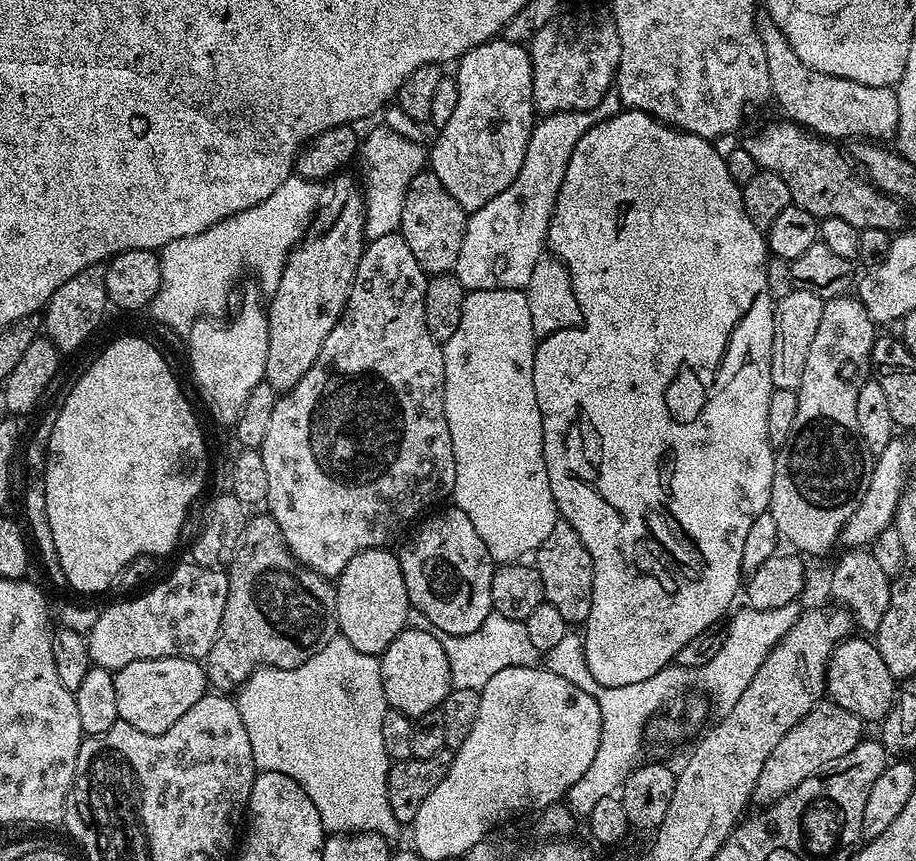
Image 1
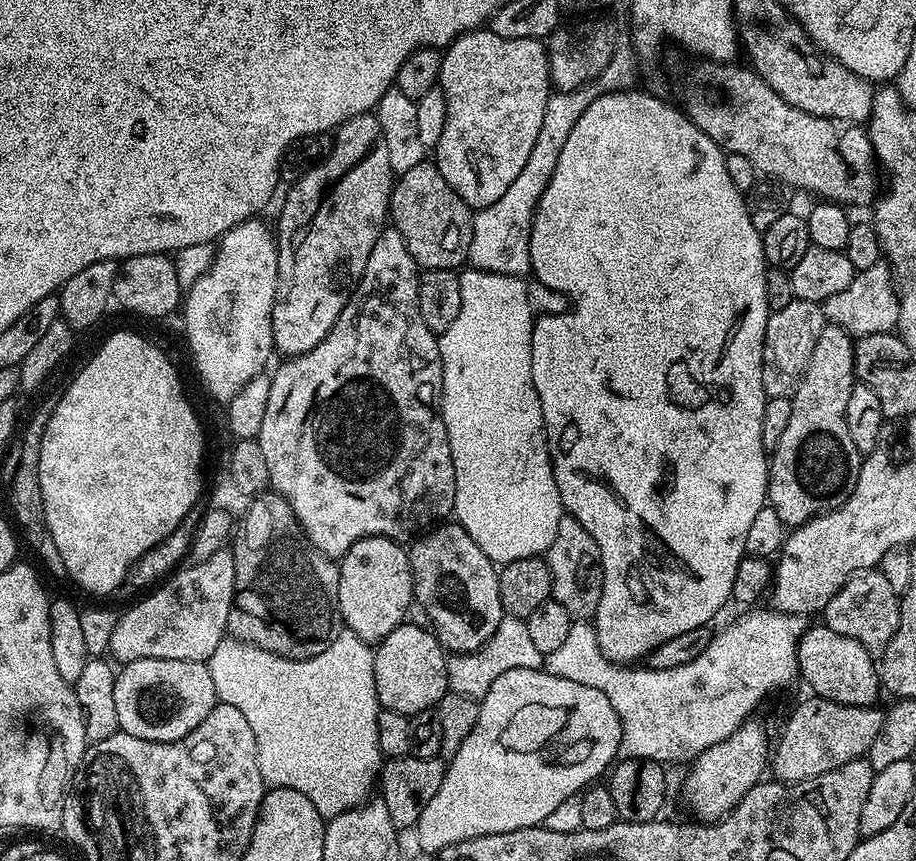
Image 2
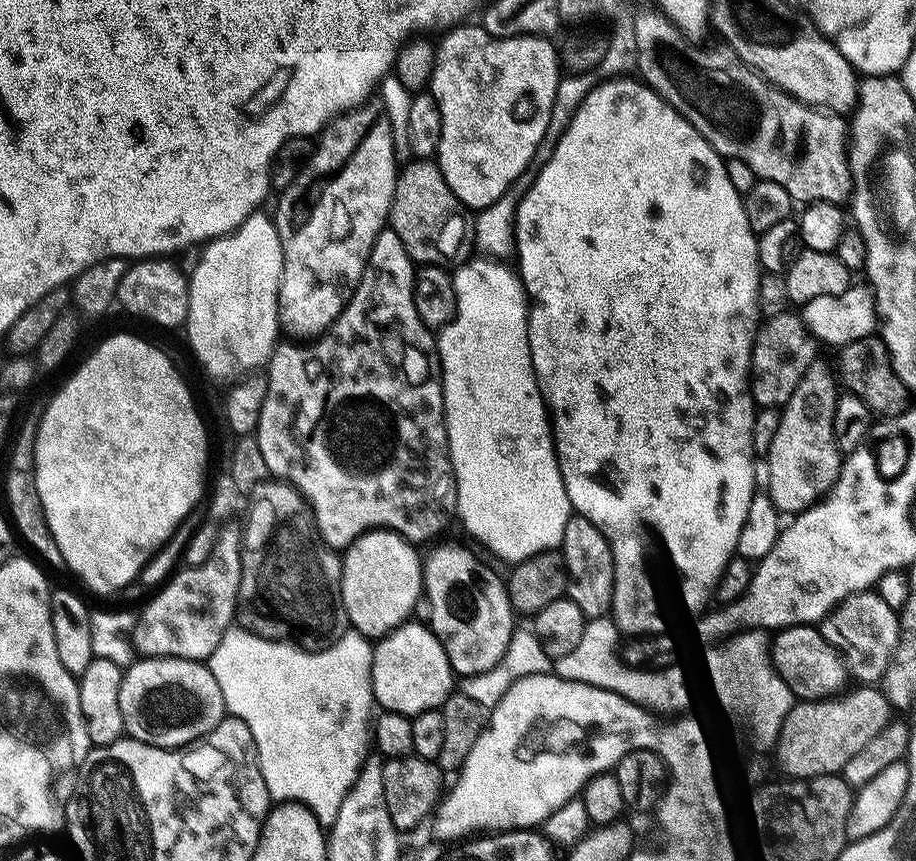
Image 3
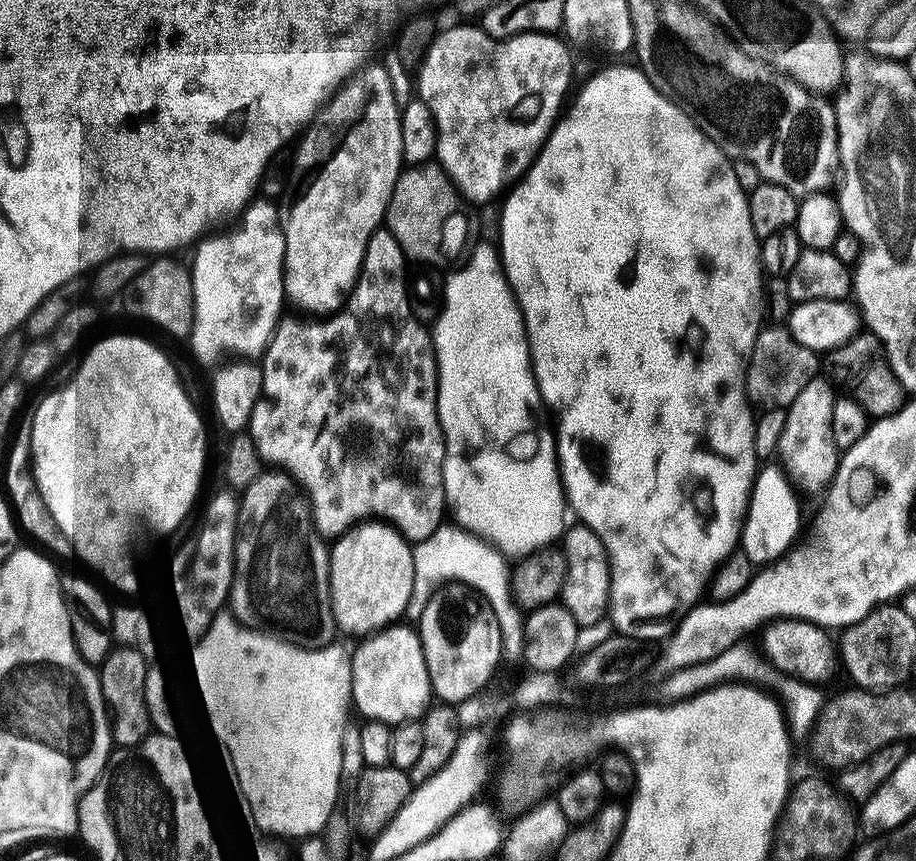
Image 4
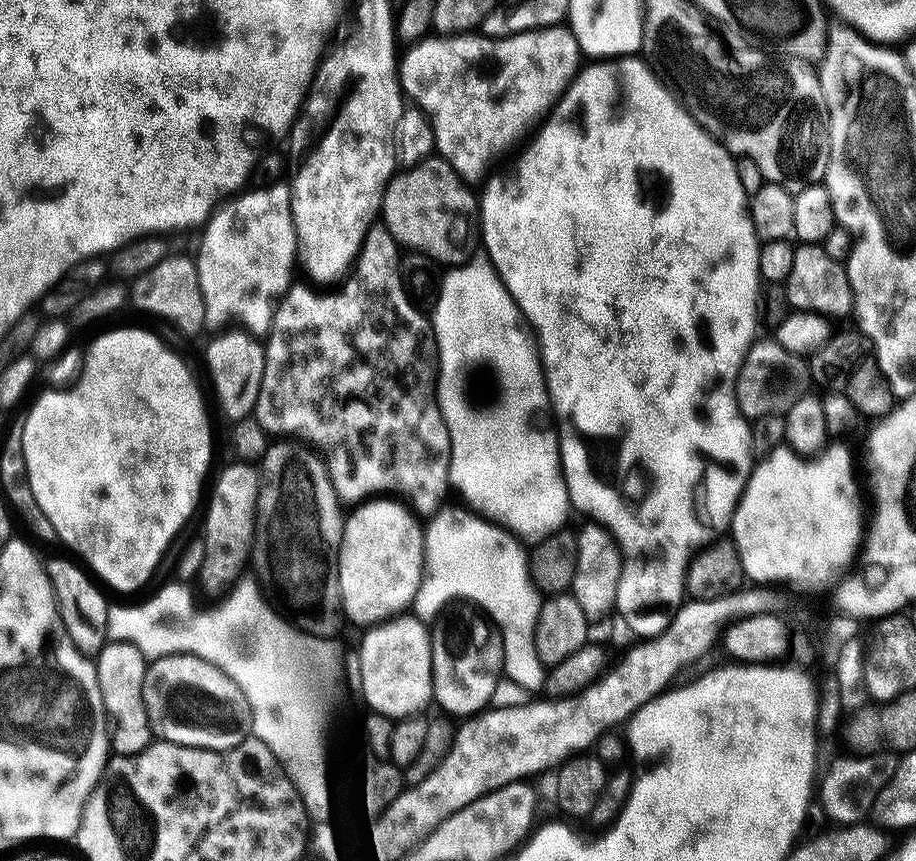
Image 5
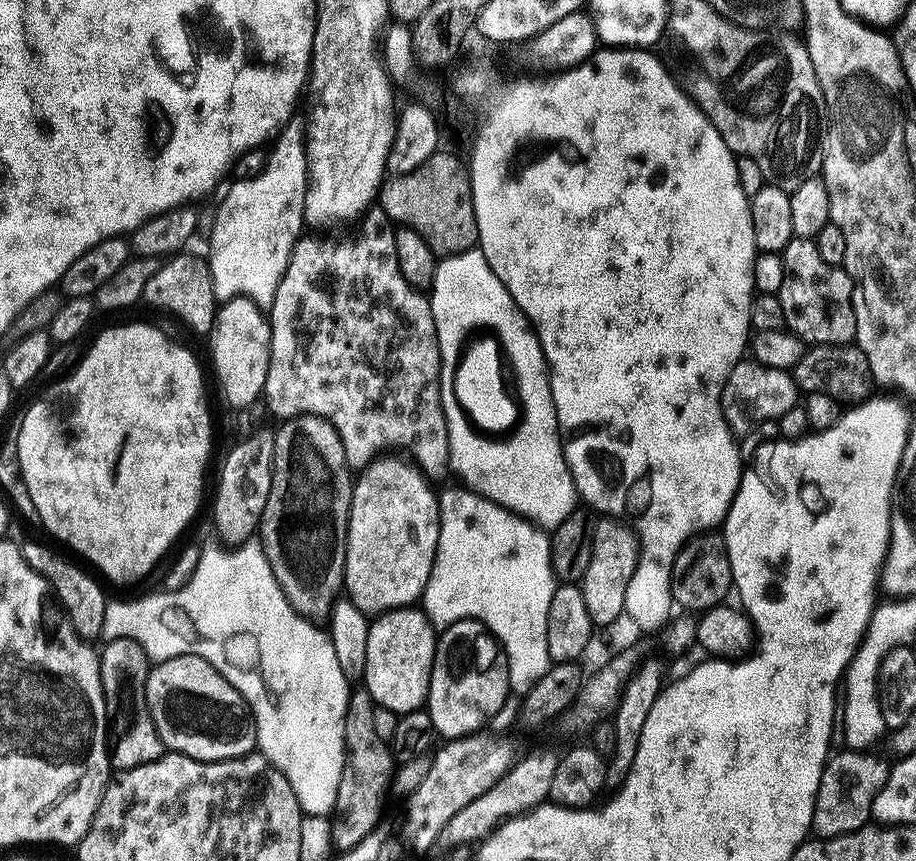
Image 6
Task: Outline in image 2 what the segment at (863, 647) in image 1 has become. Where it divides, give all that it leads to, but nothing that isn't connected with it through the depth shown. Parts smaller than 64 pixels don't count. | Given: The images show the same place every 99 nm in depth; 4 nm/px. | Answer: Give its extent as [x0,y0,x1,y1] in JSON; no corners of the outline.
[796,626,882,708]

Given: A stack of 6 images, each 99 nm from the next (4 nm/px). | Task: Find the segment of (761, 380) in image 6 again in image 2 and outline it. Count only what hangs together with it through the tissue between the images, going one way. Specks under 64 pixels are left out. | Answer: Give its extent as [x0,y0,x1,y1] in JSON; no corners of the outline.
[762,300,826,397]

